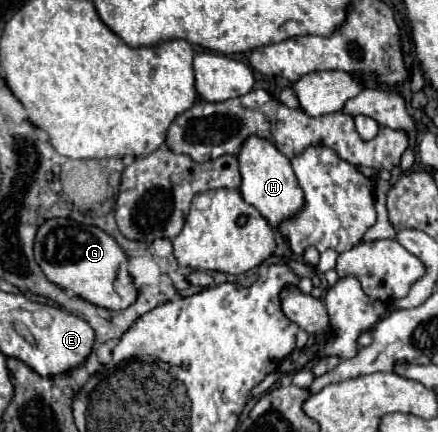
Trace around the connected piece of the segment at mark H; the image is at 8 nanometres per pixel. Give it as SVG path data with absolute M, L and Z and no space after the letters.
M248 136L238 152L238 166L242 176L242 198L248 204L256 206L256 210L260 210L260 214L272 224L272 228L276 228L284 218L296 214L300 206L304 206L304 192L298 186L290 160L282 152L278 152L270 140L260 136Z

